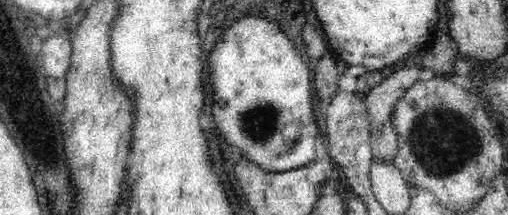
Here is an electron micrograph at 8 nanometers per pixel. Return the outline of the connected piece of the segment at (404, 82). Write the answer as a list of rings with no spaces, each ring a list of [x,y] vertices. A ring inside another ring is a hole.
[[[419,64],[412,66],[404,66],[401,69],[392,71],[392,75],[385,77],[378,85],[363,95],[365,100],[365,109],[367,109],[367,122],[370,126],[370,147],[372,150],[372,157],[376,161],[388,161],[394,159],[398,151],[397,133],[392,124],[392,111],[394,111],[394,103],[414,85],[418,80],[418,75],[422,71]]]

